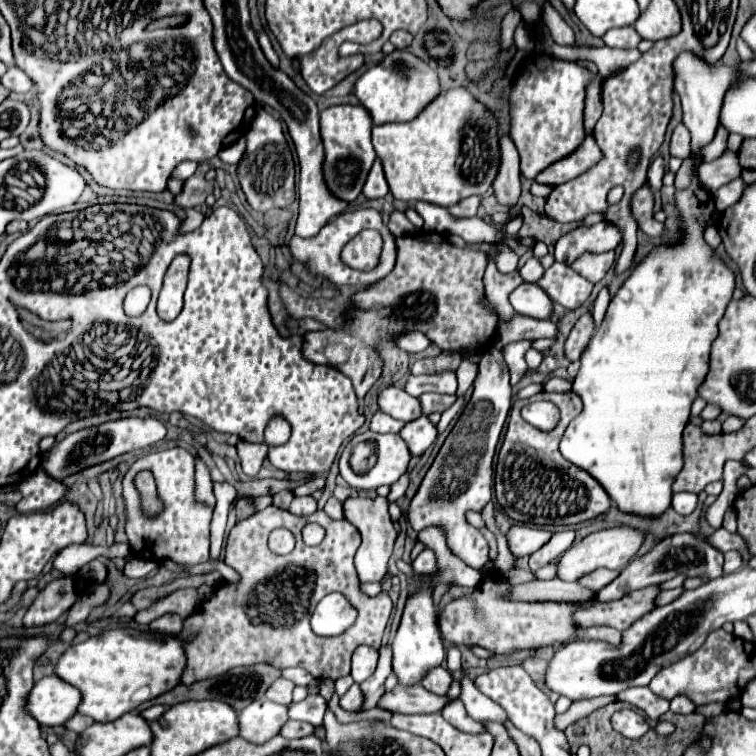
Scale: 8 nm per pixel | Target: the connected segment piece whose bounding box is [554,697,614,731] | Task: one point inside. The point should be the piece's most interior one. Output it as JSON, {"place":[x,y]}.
{"place":[582,707]}

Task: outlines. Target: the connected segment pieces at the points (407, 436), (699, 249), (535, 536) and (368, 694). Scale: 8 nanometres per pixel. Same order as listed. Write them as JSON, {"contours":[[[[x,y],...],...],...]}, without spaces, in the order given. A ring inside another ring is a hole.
{"contours":[[[[422,415],[406,423],[400,431],[400,437],[406,441],[410,453],[414,457],[420,457],[436,441],[436,425],[432,425],[430,419]]],[[[698,175],[692,177],[692,183],[686,189],[676,189],[674,193],[674,203],[678,209],[678,217],[680,217],[680,239],[676,243],[660,243],[658,247],[654,247],[630,273],[630,277],[624,281],[624,285],[616,291],[616,295],[610,299],[610,305],[606,309],[606,315],[600,323],[600,327],[596,329],[596,333],[592,335],[590,343],[586,345],[586,349],[580,355],[580,371],[572,383],[572,391],[582,399],[584,409],[582,413],[568,425],[562,443],[560,443],[560,453],[566,461],[574,463],[576,467],[582,467],[584,471],[588,471],[602,487],[604,491],[610,495],[610,499],[616,503],[616,507],[622,513],[634,513],[640,517],[660,517],[666,513],[666,509],[672,503],[672,483],[678,477],[678,473],[682,471],[684,465],[684,453],[682,453],[682,431],[690,419],[690,407],[692,401],[698,397],[698,387],[704,383],[704,377],[708,373],[710,367],[710,345],[712,341],[718,337],[718,321],[722,319],[728,303],[732,301],[732,293],[736,287],[736,277],[734,271],[714,253],[714,249],[704,241],[704,231],[706,231],[706,223],[710,219],[710,215],[714,213],[714,199],[712,195],[700,185]]],[[[512,525],[510,531],[506,533],[506,539],[508,539],[510,551],[516,557],[524,557],[538,551],[550,539],[550,531],[532,529],[526,525]]],[[[384,645],[384,647],[380,649],[378,669],[374,671],[374,675],[372,675],[370,679],[366,679],[364,683],[360,683],[362,695],[364,695],[364,699],[368,699],[368,701],[364,701],[358,711],[372,709],[372,707],[378,703],[380,695],[384,693],[384,681],[386,681],[386,677],[388,677],[390,671],[392,671],[392,665],[390,665],[390,663],[392,663],[392,651],[390,651],[388,645]]]]}

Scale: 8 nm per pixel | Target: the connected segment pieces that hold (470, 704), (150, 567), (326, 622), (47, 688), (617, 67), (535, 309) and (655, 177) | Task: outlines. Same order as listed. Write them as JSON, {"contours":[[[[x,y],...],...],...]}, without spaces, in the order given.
{"contours":[[[[462,677],[460,685],[462,685],[460,701],[464,703],[464,707],[472,719],[476,719],[476,721],[498,721],[498,723],[506,721],[504,709],[498,703],[494,703],[492,699],[484,697],[476,689],[476,685],[470,677]]],[[[134,555],[134,557],[126,563],[124,573],[126,573],[126,577],[130,577],[130,579],[142,579],[142,577],[146,577],[148,573],[152,573],[156,567],[158,567],[158,561],[154,561],[154,559],[142,559],[142,557],[136,557],[136,555]]],[[[330,595],[330,599],[322,599],[310,619],[312,631],[320,637],[334,637],[344,633],[356,619],[356,609],[342,595]]],[[[50,675],[34,683],[28,693],[24,711],[40,725],[58,727],[78,711],[80,693],[76,687],[66,685],[60,677]]],[[[600,47],[600,49],[586,49],[586,59],[592,61],[598,69],[600,77],[610,77],[622,69],[626,69],[630,63],[634,63],[640,57],[638,49],[610,49],[610,47]]],[[[534,283],[518,285],[508,299],[518,315],[548,319],[552,313],[552,301],[548,301],[548,295],[544,295],[544,291],[540,291],[540,287],[536,287]]],[[[654,159],[648,167],[648,185],[652,189],[660,189],[662,187],[662,175],[664,175],[666,167],[664,167],[664,161],[662,159]]]]}

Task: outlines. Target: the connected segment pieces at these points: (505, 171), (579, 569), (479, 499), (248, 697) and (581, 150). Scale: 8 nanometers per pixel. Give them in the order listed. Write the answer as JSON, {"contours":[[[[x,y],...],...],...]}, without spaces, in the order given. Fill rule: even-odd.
{"contours":[[[[510,137],[500,139],[500,149],[502,149],[502,163],[496,183],[492,185],[494,197],[500,205],[516,207],[520,199],[520,157]]],[[[612,527],[612,529],[604,529],[604,531],[596,531],[586,535],[582,541],[574,543],[556,563],[558,573],[556,577],[562,581],[578,581],[584,575],[596,571],[598,567],[606,567],[606,569],[618,569],[622,571],[630,559],[638,553],[640,545],[644,541],[644,533],[632,529],[632,527]]],[[[488,347],[478,365],[478,375],[472,383],[472,397],[464,407],[458,423],[450,431],[446,443],[428,469],[418,493],[410,501],[408,521],[416,531],[438,525],[446,531],[448,549],[466,565],[482,569],[488,563],[488,543],[484,535],[468,525],[466,511],[482,511],[492,497],[492,459],[506,415],[512,407],[512,387],[504,355],[498,347]]],[[[254,665],[254,667],[234,667],[230,669],[226,675],[220,675],[220,677],[212,677],[212,679],[204,679],[204,681],[198,681],[194,685],[184,685],[180,687],[180,684],[174,687],[172,691],[168,691],[159,697],[145,702],[140,707],[143,711],[148,707],[155,704],[162,704],[164,706],[172,706],[178,703],[178,701],[190,701],[190,699],[218,699],[218,701],[224,701],[228,703],[234,711],[242,711],[248,703],[252,703],[254,699],[264,699],[264,693],[266,689],[282,675],[280,669],[272,667],[272,665]],[[182,693],[182,697],[180,697]]],[[[586,137],[584,143],[572,155],[560,159],[558,163],[552,163],[552,167],[546,167],[546,171],[536,177],[536,183],[550,185],[550,187],[562,185],[562,183],[586,173],[588,169],[592,169],[600,161],[600,157],[602,157],[602,153],[596,147],[594,139]]]]}

